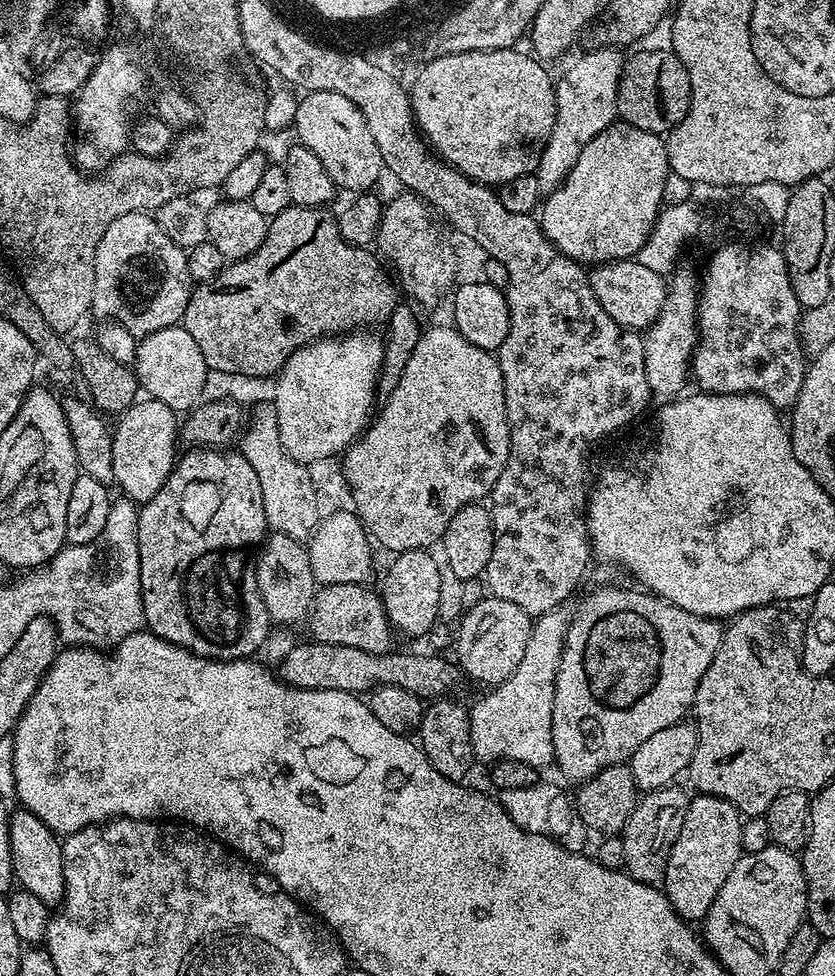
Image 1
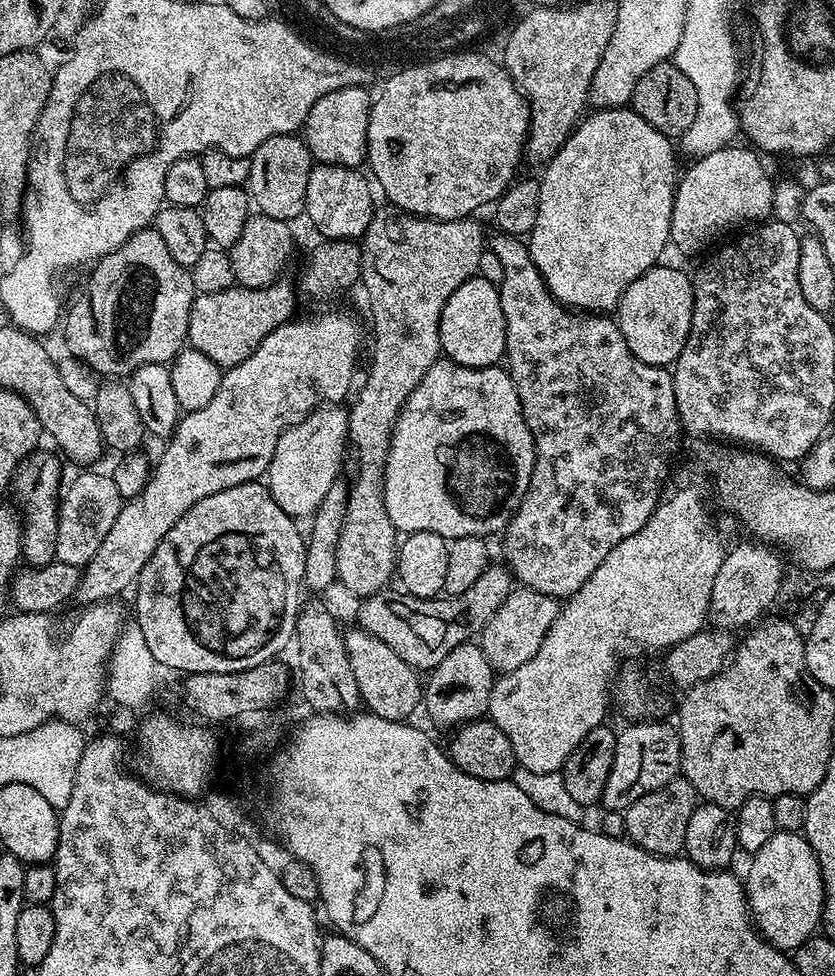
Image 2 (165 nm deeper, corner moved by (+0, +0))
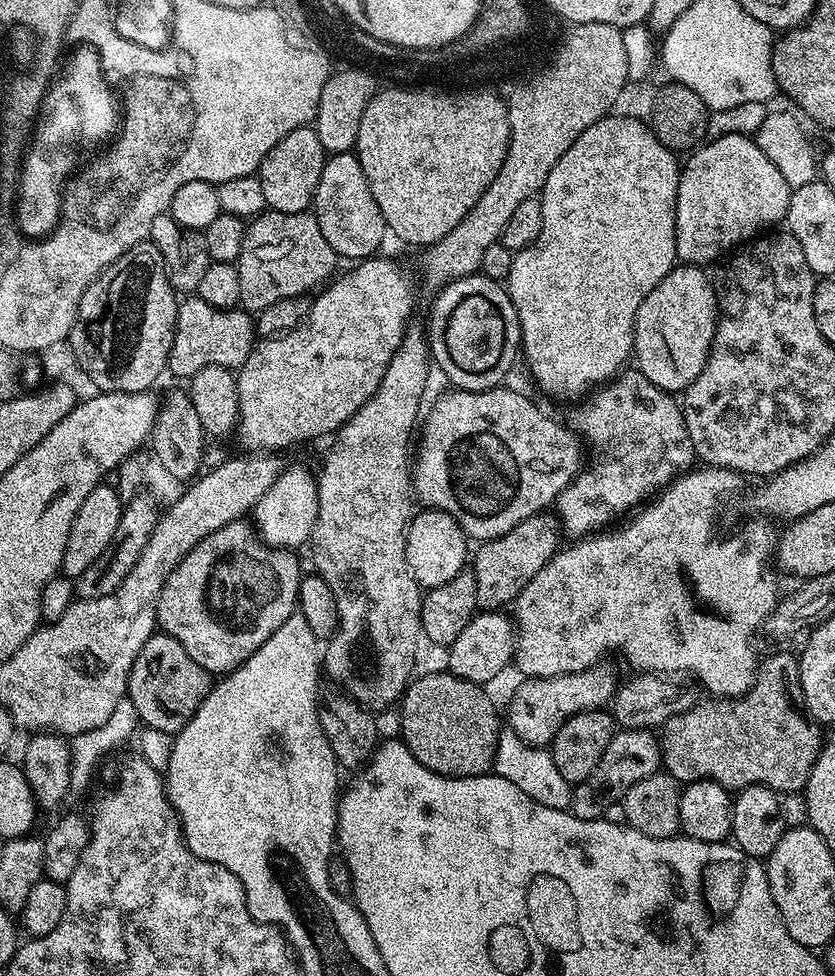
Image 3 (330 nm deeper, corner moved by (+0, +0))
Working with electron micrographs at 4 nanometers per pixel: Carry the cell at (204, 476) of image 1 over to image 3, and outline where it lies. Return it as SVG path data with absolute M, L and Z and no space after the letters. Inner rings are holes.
M247 519L235 520L222 526L222 530L214 530L214 534L202 538L202 542L198 542L198 546L194 546L194 550L190 550L190 554L186 554L186 558L182 558L182 562L178 562L178 566L166 578L166 582L162 586L162 594L158 598L158 610L156 611L159 631L182 642L182 650L186 650L186 654L190 654L190 658L194 658L194 662L198 662L198 666L202 666L207 672L230 674L239 664L246 662L250 658L250 654L254 654L254 650L258 650L258 646L262 646L262 642L266 642L266 638L270 638L270 634L274 634L274 630L278 630L278 626L282 626L282 622L286 622L286 618L290 618L292 613L297 611L296 598L300 589L302 571L300 572L300 564L296 561L296 556L295 551L287 548L272 548L265 544L260 539L255 527Z

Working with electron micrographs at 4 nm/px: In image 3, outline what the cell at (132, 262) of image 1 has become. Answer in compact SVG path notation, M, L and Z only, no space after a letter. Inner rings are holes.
M145 242L139 244L138 246L134 246L130 250L126 250L126 254L122 254L122 258L118 258L114 261L110 267L107 268L101 276L94 281L93 284L86 290L86 294L82 294L82 302L78 306L78 314L76 315L76 321L74 322L74 326L72 327L72 335L70 337L70 345L73 351L76 354L77 362L80 364L80 368L85 372L86 375L89 376L91 381L94 382L100 392L146 392L149 391L153 387L152 383L155 382L156 379L159 378L160 375L165 375L166 369L168 367L168 355L170 354L170 346L174 342L174 330L176 329L176 310L178 307L178 294L175 290L170 286L170 282L166 278L166 270L164 269L164 263L162 262L162 254L158 250L158 246L154 246L150 242Z

